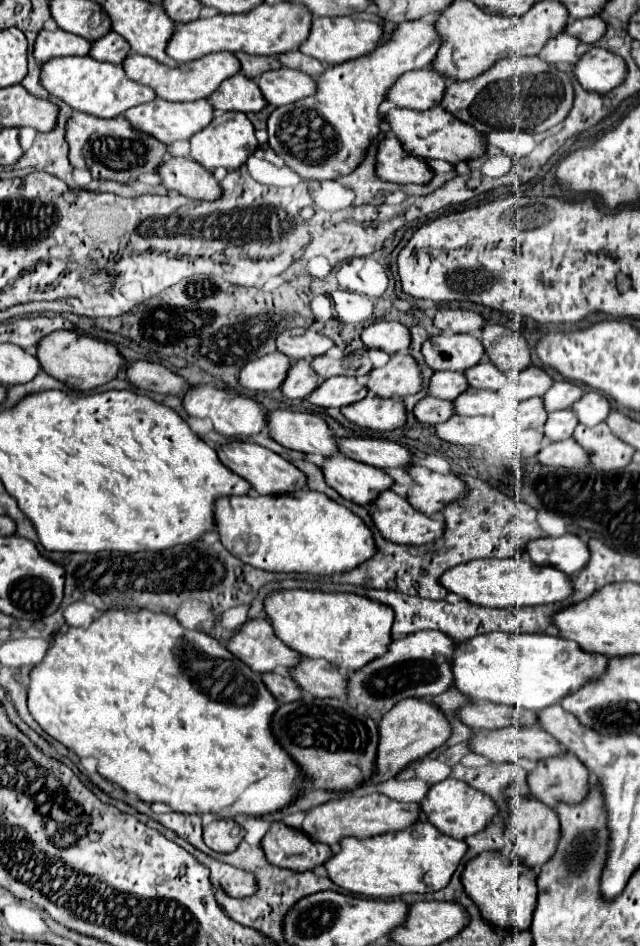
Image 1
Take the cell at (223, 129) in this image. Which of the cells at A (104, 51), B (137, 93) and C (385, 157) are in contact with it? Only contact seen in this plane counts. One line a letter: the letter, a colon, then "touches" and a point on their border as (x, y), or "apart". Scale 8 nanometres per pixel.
A: apart
B: apart
C: apart

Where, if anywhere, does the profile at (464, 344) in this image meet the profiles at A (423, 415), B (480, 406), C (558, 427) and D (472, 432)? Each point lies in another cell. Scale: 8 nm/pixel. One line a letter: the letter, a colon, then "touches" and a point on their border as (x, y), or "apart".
A: apart
B: apart
C: apart
D: apart

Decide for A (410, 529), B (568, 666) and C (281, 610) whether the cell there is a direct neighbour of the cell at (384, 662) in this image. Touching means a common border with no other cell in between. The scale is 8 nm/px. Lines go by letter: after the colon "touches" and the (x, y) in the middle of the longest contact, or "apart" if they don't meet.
A: apart
B: touches (451, 664)
C: touches (373, 659)

